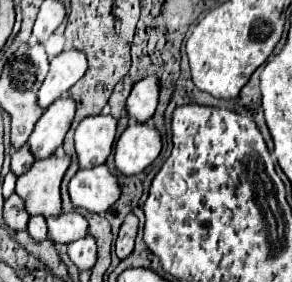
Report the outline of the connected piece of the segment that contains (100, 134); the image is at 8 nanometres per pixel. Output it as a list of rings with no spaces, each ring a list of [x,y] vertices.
[[[111,115],[85,117],[75,129],[75,151],[81,169],[91,169],[107,161],[115,141],[117,121]]]

